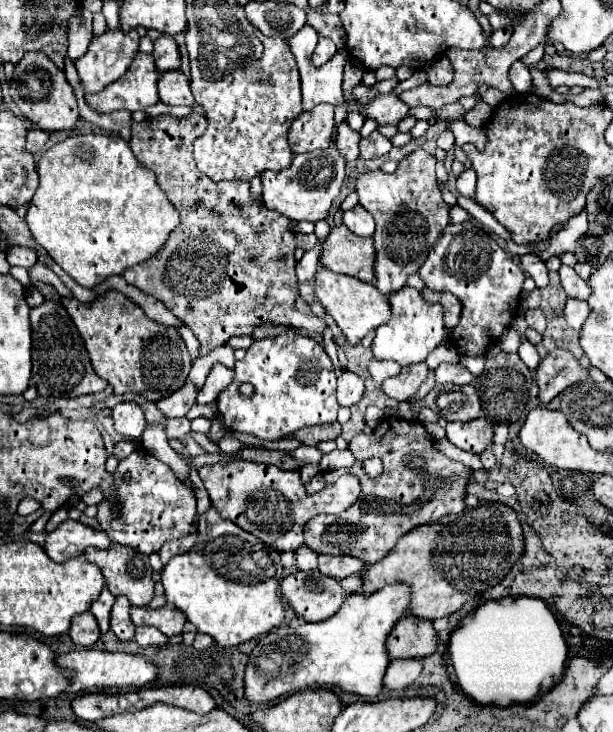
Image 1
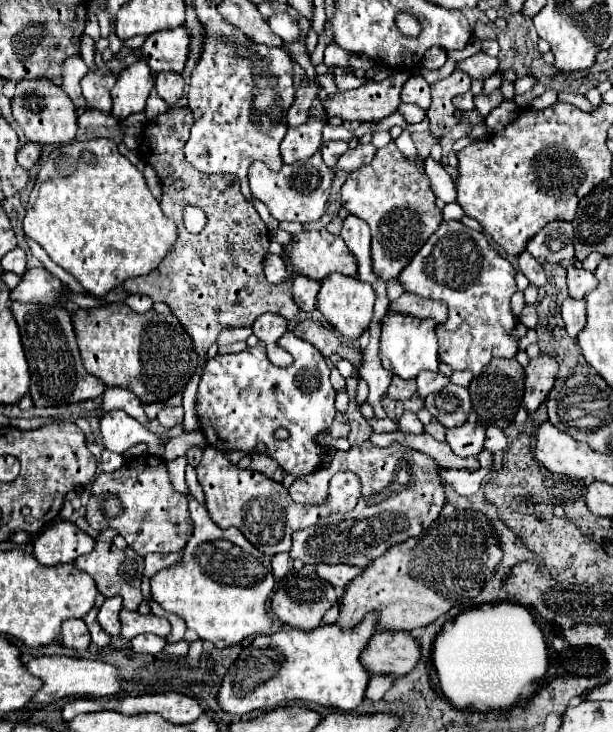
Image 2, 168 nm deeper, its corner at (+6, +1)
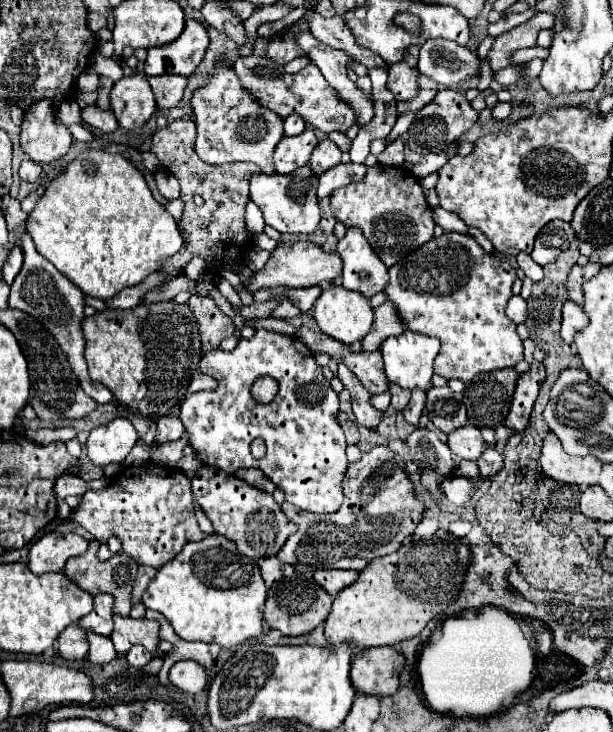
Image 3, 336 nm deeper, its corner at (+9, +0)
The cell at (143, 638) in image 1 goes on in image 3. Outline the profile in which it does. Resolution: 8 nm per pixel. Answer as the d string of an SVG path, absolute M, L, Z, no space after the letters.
M135 644L135 646L125 654L125 658L127 658L127 662L129 662L131 666L135 666L135 668L143 668L143 666L153 658L153 654L151 654L145 646Z

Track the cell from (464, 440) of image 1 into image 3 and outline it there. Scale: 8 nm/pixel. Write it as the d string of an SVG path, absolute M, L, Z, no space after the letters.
M463 426L449 432L447 446L459 460L477 460L483 452L483 436L475 426Z

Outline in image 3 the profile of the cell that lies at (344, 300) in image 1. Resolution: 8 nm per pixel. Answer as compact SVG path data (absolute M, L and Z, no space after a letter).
M327 286L313 310L313 318L321 332L345 344L363 340L373 324L373 308L369 300L343 286Z

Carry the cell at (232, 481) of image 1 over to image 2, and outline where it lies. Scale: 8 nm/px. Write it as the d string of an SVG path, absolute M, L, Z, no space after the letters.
M206 447L200 465L196 467L198 483L206 495L206 509L210 517L218 523L218 527L236 527L246 539L262 549L264 555L272 557L276 553L288 551L292 545L292 533L304 527L312 527L318 519L332 513L346 513L356 507L360 497L360 481L354 473L336 473L330 481L330 497L326 505L296 505L288 489L282 483L270 481L262 473L254 473L248 469L240 469L232 465L226 455L214 447Z

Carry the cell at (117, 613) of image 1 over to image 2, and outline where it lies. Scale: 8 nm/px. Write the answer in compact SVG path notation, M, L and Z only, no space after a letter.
M108 597L98 607L98 623L112 637L120 635L120 619L118 619L120 609L122 609L122 597Z

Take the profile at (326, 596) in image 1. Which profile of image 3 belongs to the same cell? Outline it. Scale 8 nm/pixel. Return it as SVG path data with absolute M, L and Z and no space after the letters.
M297 572L293 578L283 578L267 590L263 618L271 628L279 630L285 636L299 636L315 630L329 616L331 604L331 596L313 580L311 572Z

